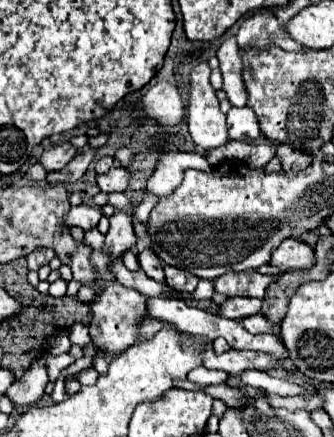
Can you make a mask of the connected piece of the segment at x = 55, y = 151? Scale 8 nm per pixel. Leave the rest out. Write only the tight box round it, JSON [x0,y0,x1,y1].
[41,143,77,171]

